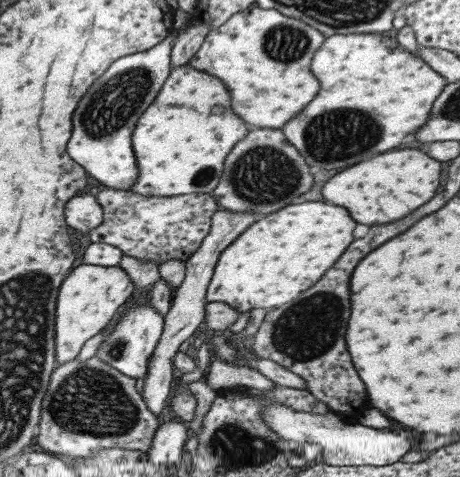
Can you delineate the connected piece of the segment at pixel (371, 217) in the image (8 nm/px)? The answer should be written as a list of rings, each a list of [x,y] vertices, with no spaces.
[[[414,146],[414,150],[406,148],[384,152],[368,162],[360,162],[342,170],[322,186],[322,196],[336,206],[344,206],[358,224],[374,226],[396,222],[426,204],[436,194],[440,180],[442,164]]]

